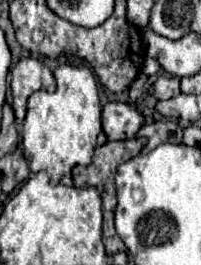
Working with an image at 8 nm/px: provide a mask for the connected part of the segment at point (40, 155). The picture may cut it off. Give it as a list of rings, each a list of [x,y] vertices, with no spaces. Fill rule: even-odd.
[[[60,65],[54,71],[54,93],[32,93],[22,129],[22,151],[32,173],[46,171],[52,183],[58,183],[74,165],[90,165],[100,125],[100,99],[94,75],[88,67]]]

